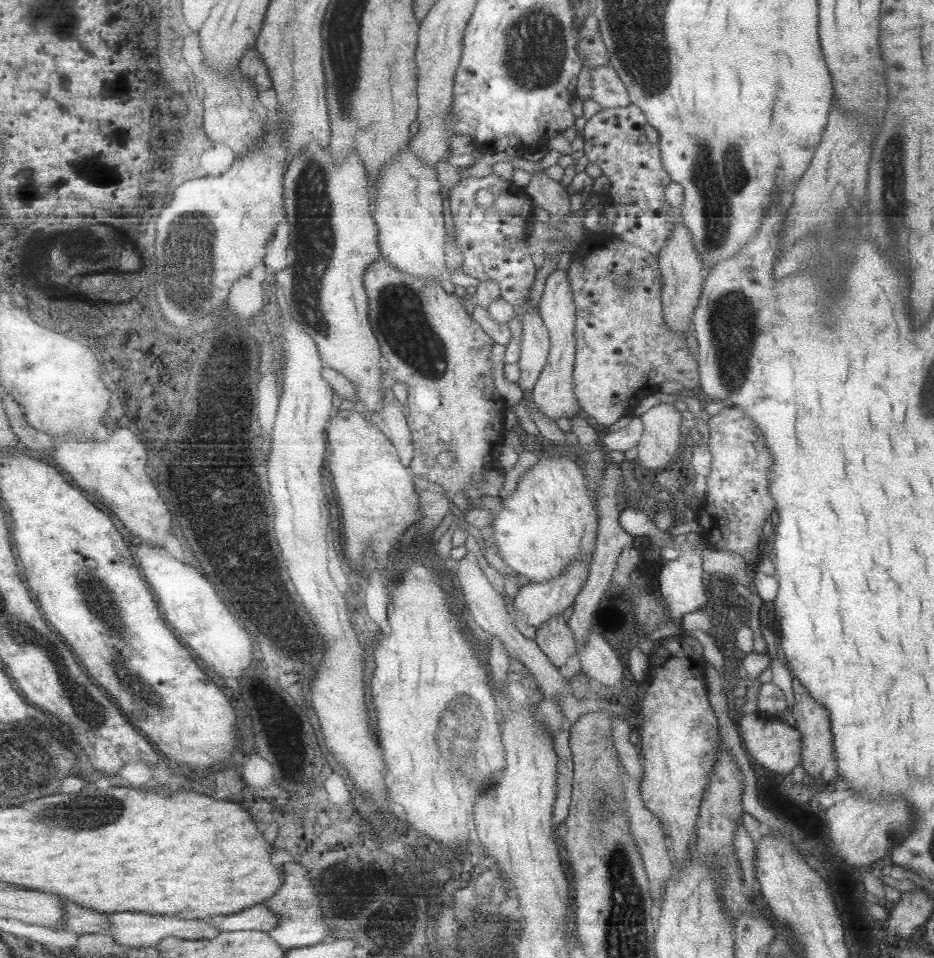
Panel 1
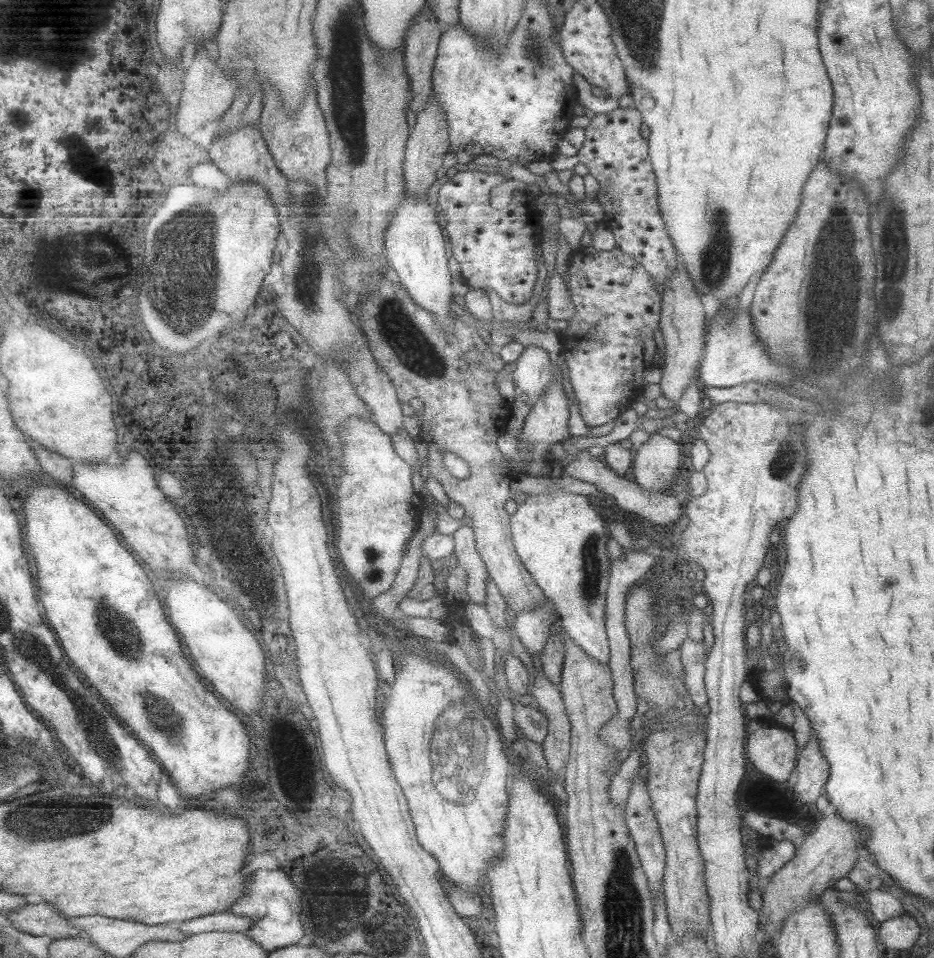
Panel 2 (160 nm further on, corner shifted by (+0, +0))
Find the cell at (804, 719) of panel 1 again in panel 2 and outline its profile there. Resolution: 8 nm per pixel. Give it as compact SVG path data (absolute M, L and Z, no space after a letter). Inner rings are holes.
M812 736L797 758L797 782L792 786L793 794L800 803L813 805L819 796L824 796L829 769L827 761L819 752L816 738Z

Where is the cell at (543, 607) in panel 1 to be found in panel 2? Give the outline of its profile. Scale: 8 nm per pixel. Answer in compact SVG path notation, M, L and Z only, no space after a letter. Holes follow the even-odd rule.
M548 600L548 604L545 606L519 613L515 617L513 630L530 656L538 654L541 658L543 655L545 645L553 634L552 624L555 622L555 618L557 618L557 611L551 600Z

